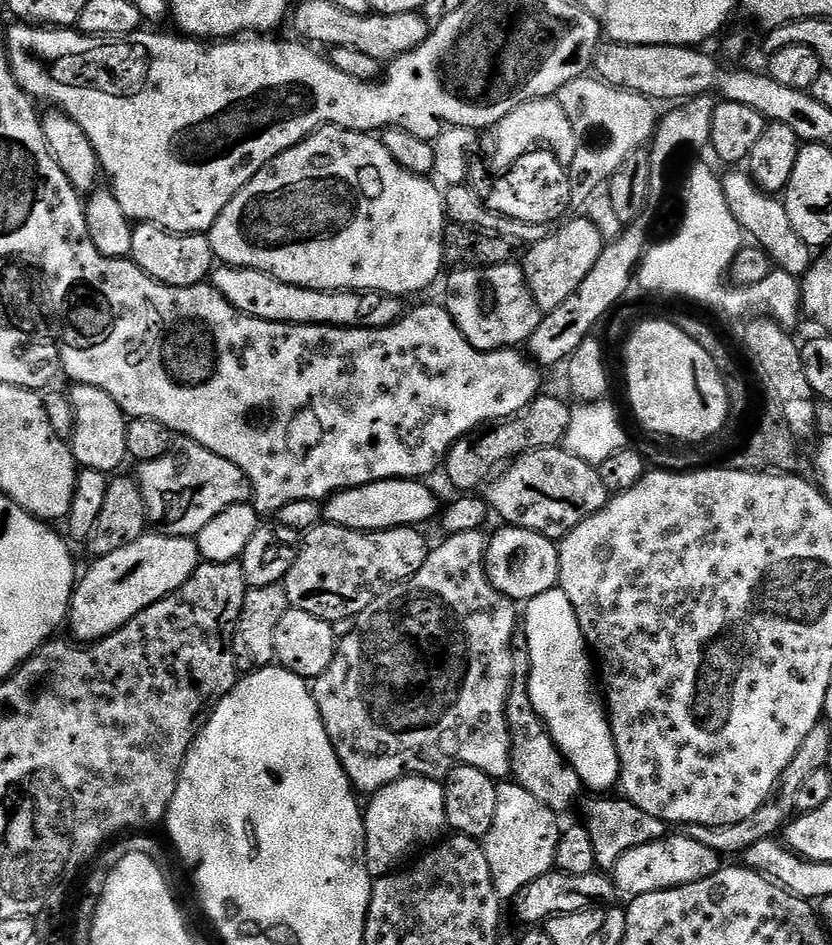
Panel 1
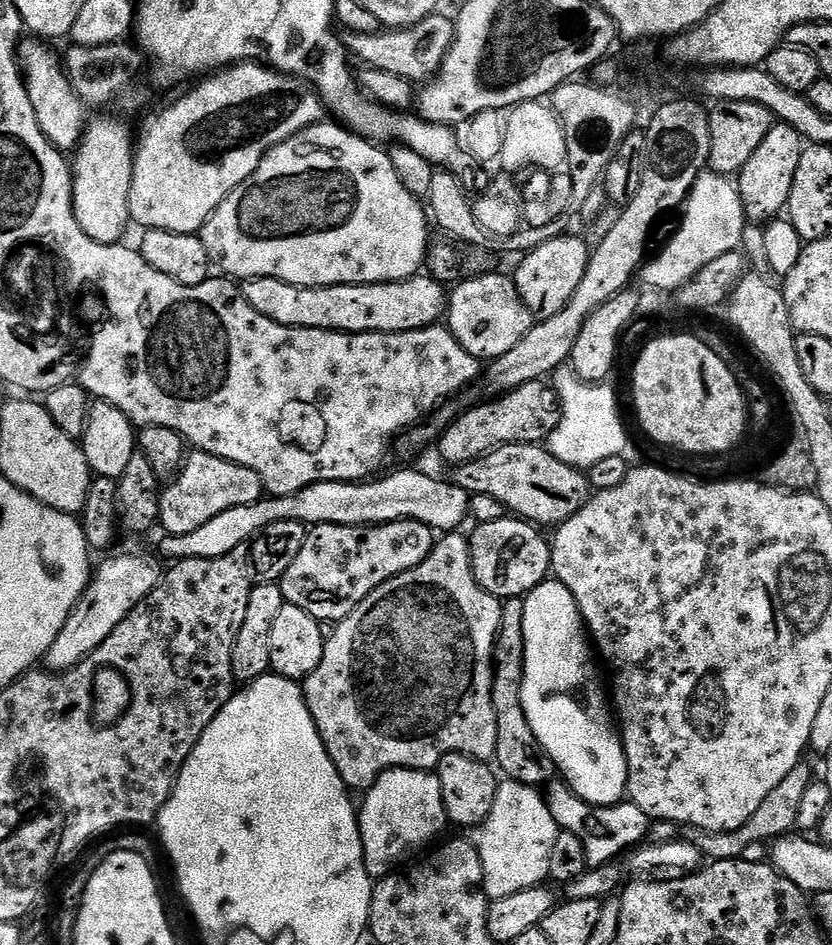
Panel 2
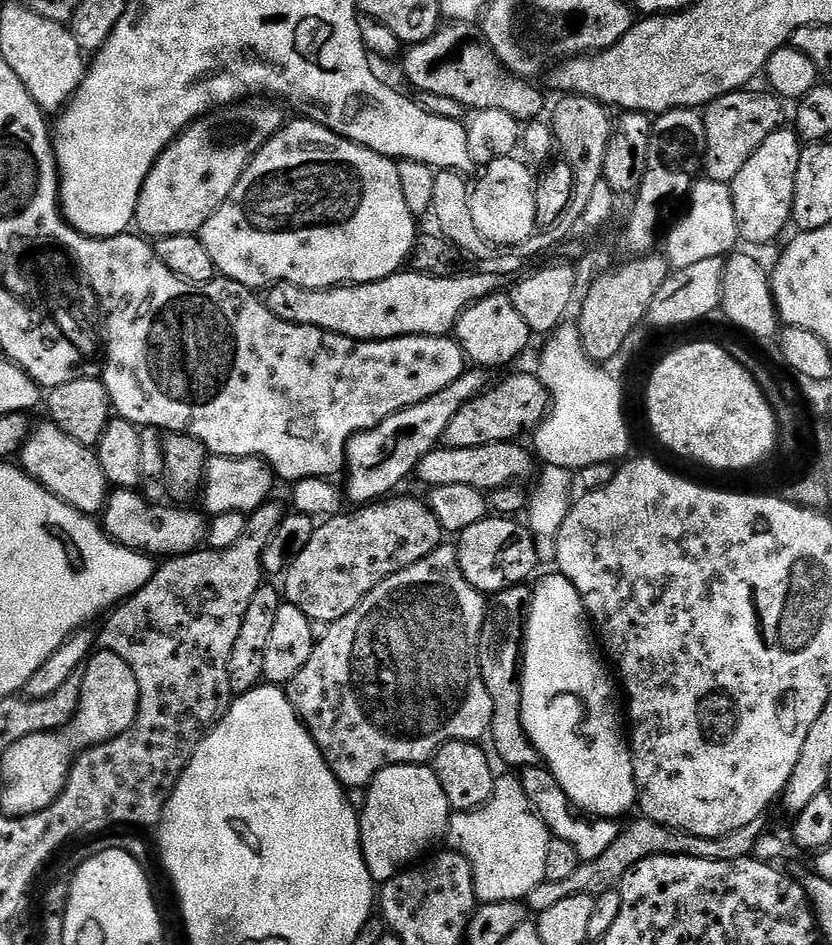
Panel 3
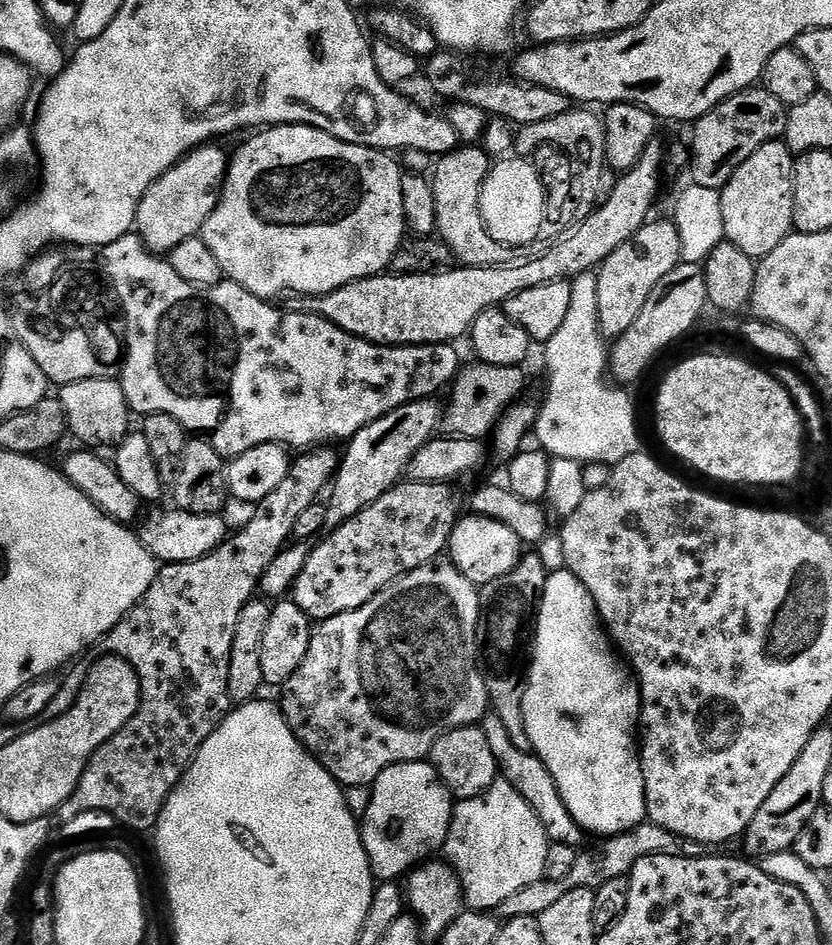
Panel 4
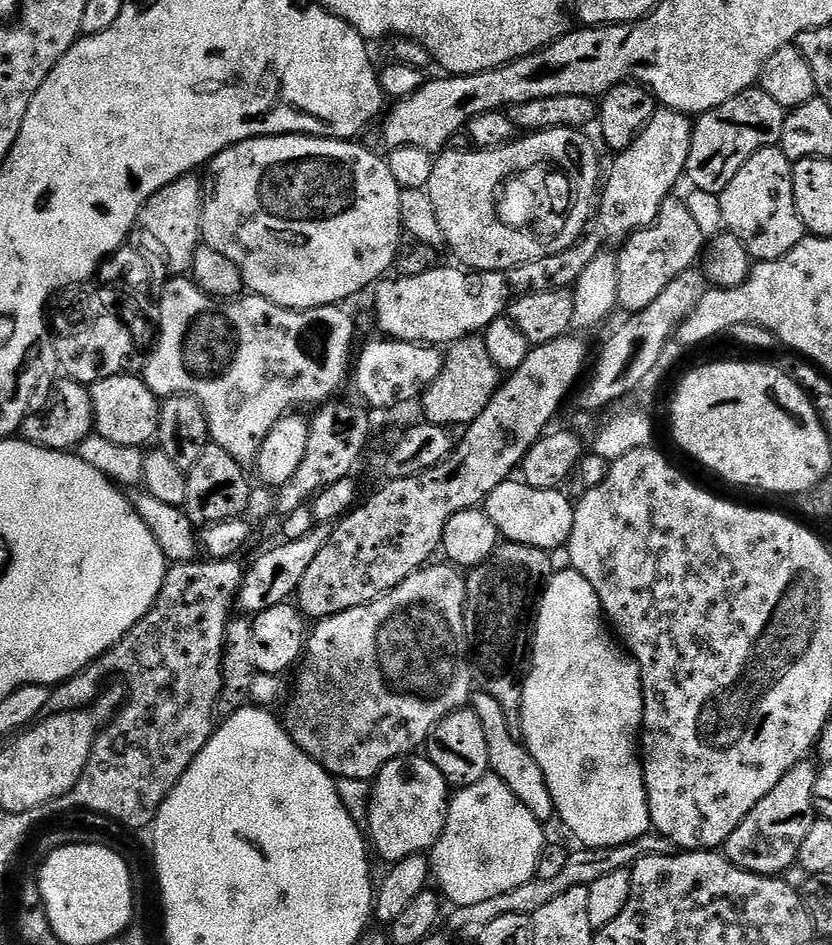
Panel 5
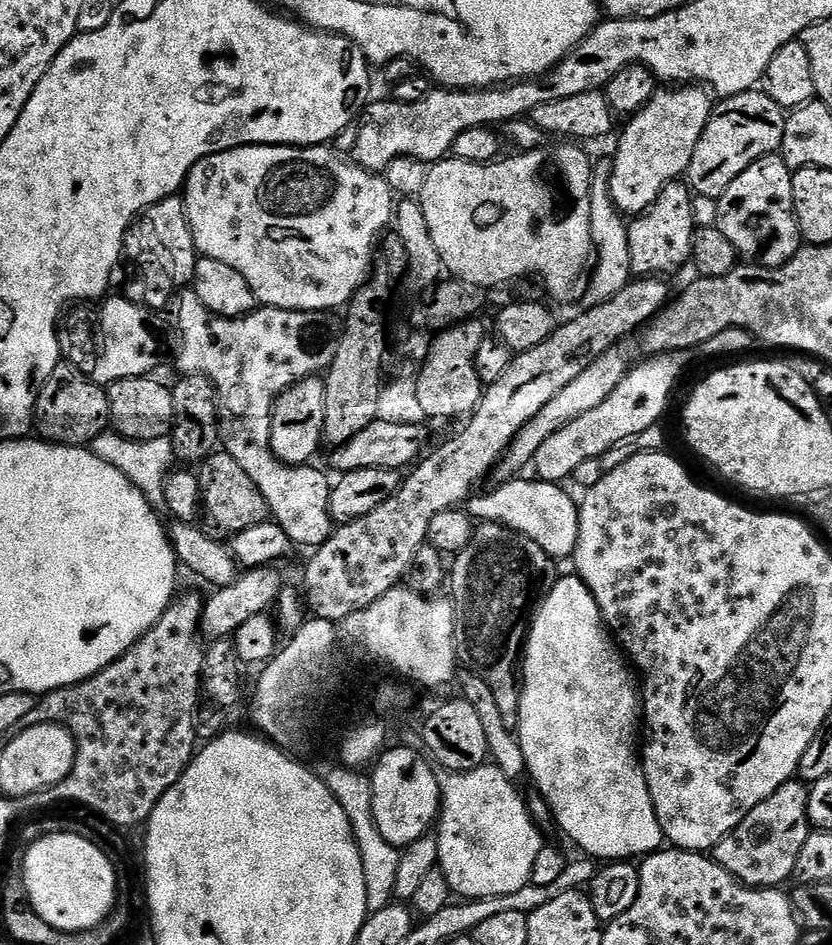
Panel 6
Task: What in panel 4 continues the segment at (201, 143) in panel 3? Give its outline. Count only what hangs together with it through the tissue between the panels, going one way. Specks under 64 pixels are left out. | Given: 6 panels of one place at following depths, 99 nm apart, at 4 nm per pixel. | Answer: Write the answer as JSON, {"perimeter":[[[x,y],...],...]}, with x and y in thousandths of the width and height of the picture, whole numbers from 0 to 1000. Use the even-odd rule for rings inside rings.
{"perimeter":[[[260,154],[236,157],[213,171],[200,184],[195,184],[175,201],[168,211],[161,238],[162,249],[184,269],[201,269],[224,256],[224,252],[240,250],[248,239],[248,231],[257,226],[269,199],[269,186],[274,183],[275,162]]]}

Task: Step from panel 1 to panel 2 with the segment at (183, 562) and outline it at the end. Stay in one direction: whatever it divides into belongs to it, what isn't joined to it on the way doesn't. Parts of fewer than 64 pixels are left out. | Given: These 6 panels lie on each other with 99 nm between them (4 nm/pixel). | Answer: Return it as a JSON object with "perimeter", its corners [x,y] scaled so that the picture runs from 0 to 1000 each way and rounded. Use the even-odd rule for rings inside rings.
{"perimeter":[[[135,588],[125,598],[117,600],[111,606],[111,615],[99,633],[89,641],[84,654],[79,654],[79,662],[65,675],[65,684],[53,693],[52,702],[59,711],[82,711],[91,707],[105,694],[113,692],[132,671],[171,637],[185,625],[195,613],[194,594],[181,588]]]}

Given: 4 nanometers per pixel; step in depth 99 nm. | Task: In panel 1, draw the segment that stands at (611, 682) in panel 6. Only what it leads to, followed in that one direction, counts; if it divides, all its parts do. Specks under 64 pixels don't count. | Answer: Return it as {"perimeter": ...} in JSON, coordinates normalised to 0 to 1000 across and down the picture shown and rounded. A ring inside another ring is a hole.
{"perimeter":[[[672,620],[656,624],[656,629],[647,629],[647,633],[633,636],[627,648],[627,667],[635,676],[637,688],[637,709],[635,710],[635,733],[637,743],[642,743],[642,751],[653,760],[654,767],[673,790],[673,797],[681,802],[683,808],[695,815],[695,823],[703,835],[713,834],[713,839],[726,840],[730,834],[740,834],[745,828],[745,803],[738,789],[736,766],[731,762],[727,742],[719,731],[714,719],[714,698],[704,675],[700,671],[700,662],[695,662],[695,650],[690,641],[685,641],[685,633]]]}

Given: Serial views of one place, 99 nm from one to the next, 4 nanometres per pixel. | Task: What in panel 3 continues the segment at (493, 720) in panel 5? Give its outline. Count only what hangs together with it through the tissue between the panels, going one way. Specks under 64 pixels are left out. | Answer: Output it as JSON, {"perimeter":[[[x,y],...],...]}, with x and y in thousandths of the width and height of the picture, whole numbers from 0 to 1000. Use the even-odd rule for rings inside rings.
{"perimeter":[[[641,811],[629,814],[623,821],[627,836],[632,836],[632,844],[637,844],[641,855],[651,866],[651,870],[659,875],[665,885],[675,887],[675,891],[685,891],[690,899],[695,903],[697,911],[713,910],[738,892],[738,887],[748,878],[748,872],[744,867],[732,866],[730,863],[708,863],[706,861],[695,861],[688,847],[671,832],[666,819],[659,816],[654,811]]]}

